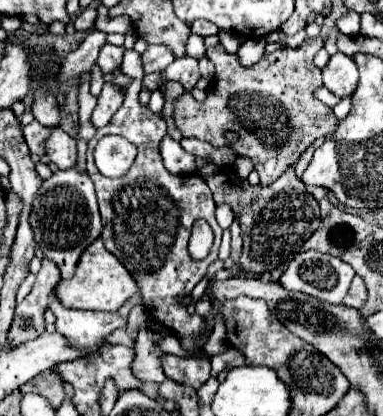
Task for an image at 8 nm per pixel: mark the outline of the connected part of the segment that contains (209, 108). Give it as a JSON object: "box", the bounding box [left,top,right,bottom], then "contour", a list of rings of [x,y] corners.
{"box":[174,37,338,185],"contour":[[[308,37],[296,49],[280,49],[252,67],[242,67],[236,55],[226,53],[218,43],[208,49],[222,51],[222,59],[210,55],[210,61],[216,67],[216,81],[212,83],[206,101],[198,103],[192,95],[176,99],[174,121],[180,133],[184,137],[210,141],[214,147],[228,145],[224,137],[228,131],[236,133],[238,141],[232,143],[232,151],[254,163],[254,171],[260,175],[260,185],[274,183],[318,137],[330,137],[338,127],[332,109],[314,97],[314,89],[322,85],[322,71],[312,59],[320,49],[322,37]]]}

